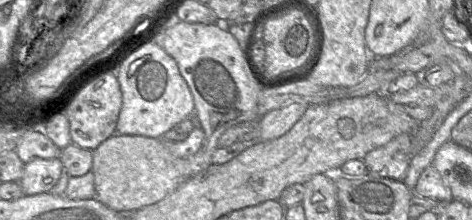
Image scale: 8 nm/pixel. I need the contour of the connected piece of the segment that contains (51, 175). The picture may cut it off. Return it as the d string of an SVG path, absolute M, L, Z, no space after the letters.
M34 158L24 165L24 173L19 183L24 195L48 193L58 182L63 171L59 158Z

